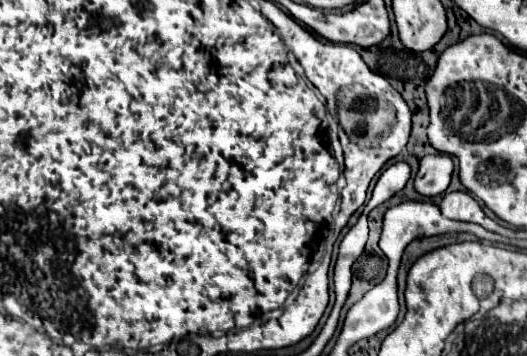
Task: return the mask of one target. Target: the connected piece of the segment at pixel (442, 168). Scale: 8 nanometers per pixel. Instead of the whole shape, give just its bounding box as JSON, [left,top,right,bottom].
[414,154,454,198]

